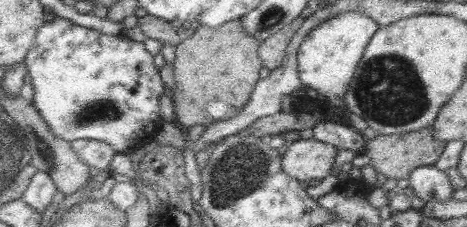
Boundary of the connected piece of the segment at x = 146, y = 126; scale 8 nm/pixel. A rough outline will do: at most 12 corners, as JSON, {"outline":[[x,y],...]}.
{"outline":[[55,16],[26,57],[55,135],[153,147],[145,42]]}

